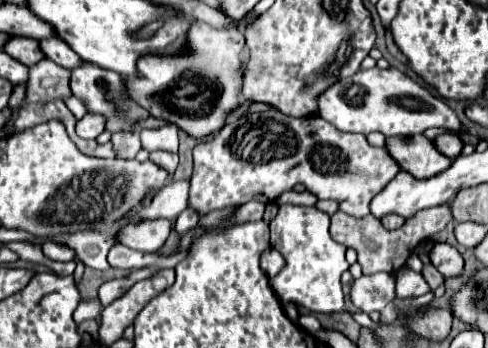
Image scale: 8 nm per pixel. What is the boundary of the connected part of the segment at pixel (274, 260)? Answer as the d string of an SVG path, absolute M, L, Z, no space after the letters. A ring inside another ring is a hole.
M265 251L261 255L261 269L269 275L275 277L281 269L283 269L283 257L281 255L269 255L269 251Z

